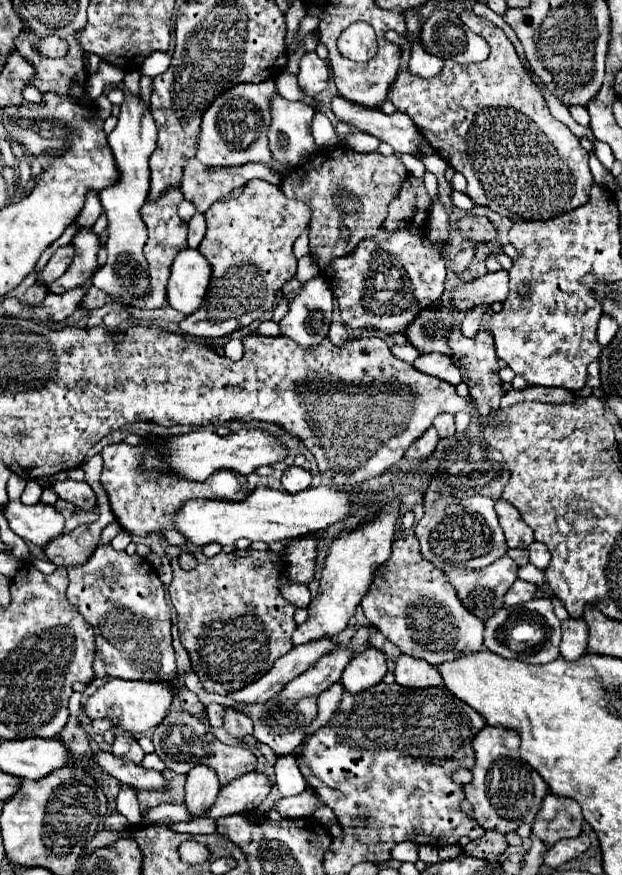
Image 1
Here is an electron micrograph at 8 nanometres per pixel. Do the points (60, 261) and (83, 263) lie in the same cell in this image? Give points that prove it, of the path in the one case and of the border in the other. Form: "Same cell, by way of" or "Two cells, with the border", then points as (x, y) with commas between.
Two cells, with the border (45, 285), (60, 278), (71, 266), (75, 256), (75, 248), (71, 245)

